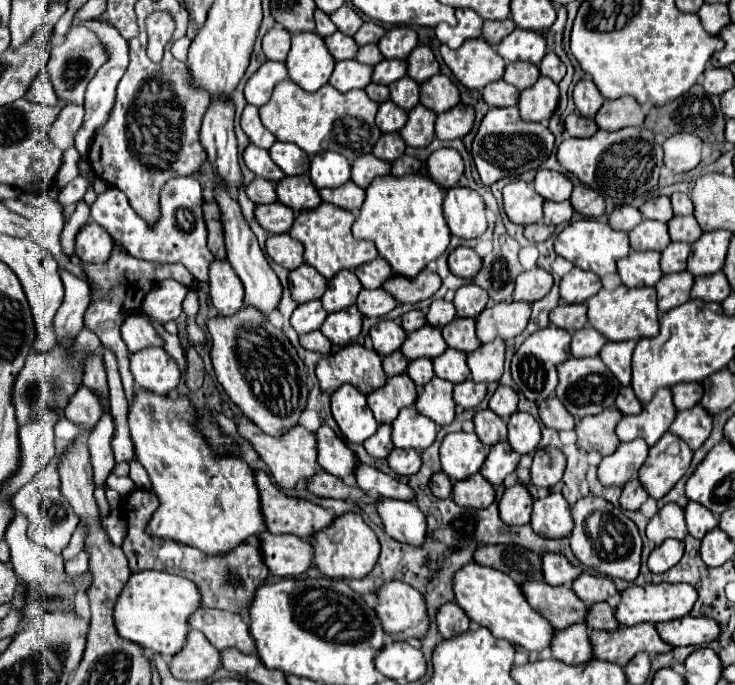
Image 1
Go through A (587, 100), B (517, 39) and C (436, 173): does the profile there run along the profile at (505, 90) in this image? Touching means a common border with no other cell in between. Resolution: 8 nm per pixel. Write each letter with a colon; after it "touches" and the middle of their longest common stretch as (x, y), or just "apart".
A: apart
B: apart
C: apart

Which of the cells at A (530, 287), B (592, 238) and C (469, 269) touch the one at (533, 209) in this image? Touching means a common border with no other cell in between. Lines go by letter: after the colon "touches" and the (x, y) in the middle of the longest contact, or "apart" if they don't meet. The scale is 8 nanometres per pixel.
A: apart
B: apart
C: apart

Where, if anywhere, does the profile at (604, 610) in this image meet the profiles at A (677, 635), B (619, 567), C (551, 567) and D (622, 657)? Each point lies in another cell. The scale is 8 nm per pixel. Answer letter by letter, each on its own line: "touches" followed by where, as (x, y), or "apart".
A: apart
B: apart
C: apart
D: touches (605, 630)

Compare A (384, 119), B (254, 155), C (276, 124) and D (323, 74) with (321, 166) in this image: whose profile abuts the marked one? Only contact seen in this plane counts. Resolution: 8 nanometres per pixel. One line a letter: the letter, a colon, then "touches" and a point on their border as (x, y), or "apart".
A: apart
B: apart
C: touches (333, 151)
D: apart

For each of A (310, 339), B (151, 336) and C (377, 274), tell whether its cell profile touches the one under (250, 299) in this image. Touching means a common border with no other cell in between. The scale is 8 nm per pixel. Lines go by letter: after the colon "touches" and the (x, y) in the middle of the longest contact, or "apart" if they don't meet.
A: apart
B: apart
C: apart

